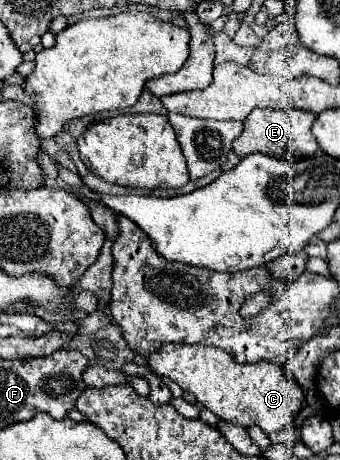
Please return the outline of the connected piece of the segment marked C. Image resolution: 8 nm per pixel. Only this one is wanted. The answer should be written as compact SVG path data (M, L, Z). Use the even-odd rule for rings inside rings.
M165 343L151 357L147 357L147 361L157 375L165 375L177 381L183 391L189 391L219 419L237 423L247 429L259 425L267 435L281 431L301 411L303 405L303 389L289 381L285 369L277 363L241 365L219 347L181 343Z

